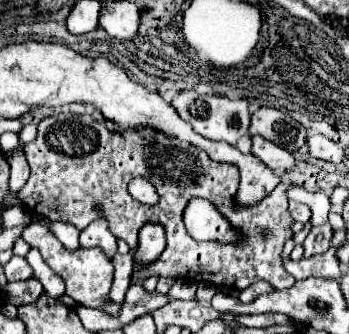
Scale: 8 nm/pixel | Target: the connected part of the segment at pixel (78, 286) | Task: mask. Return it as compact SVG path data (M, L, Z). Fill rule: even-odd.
M30 224L22 238L30 244L36 246L42 252L44 262L58 274L62 276L64 284L66 284L66 294L70 298L74 298L78 304L82 306L90 306L90 308L102 308L108 314L118 314L120 304L110 302L108 292L110 292L110 284L112 284L112 274L114 274L114 264L112 260L102 252L102 248L76 248L76 250L66 250L62 246L62 242L42 224Z

